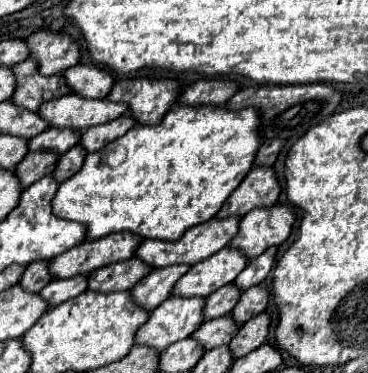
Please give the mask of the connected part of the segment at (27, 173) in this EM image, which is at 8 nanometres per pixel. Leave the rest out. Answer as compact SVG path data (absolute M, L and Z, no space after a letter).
M40 151L40 153L28 153L22 163L16 167L16 175L22 183L22 187L30 187L32 183L40 181L42 177L50 175L56 169L58 153L52 151Z

